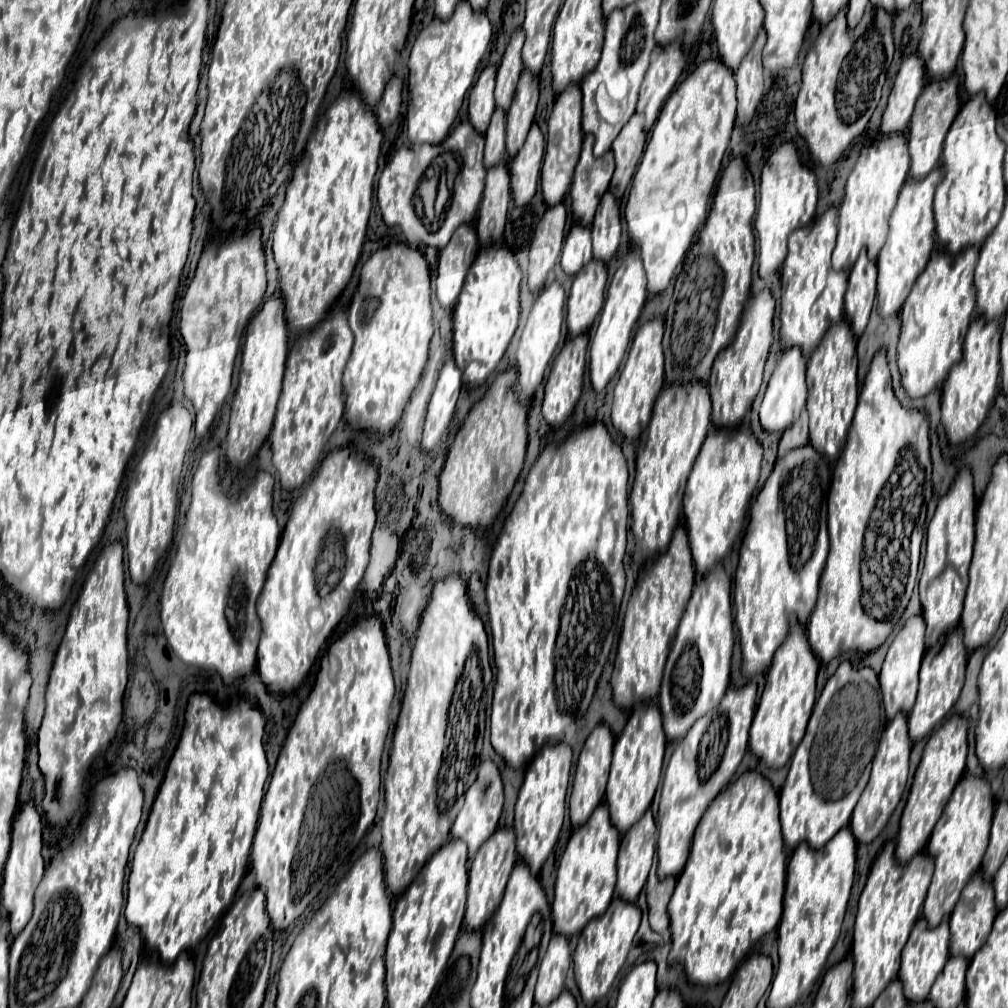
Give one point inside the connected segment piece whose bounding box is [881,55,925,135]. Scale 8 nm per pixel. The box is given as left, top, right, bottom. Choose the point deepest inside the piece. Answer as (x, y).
(911, 77)

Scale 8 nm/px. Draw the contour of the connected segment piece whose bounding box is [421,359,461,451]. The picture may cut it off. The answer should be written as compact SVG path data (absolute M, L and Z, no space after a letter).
M449 359L449 361L445 361L445 365L439 373L435 391L433 391L429 407L427 407L423 439L421 439L421 447L425 451L431 451L439 443L443 431L449 427L459 391L461 391L461 373L459 373L459 367L455 365L455 361Z

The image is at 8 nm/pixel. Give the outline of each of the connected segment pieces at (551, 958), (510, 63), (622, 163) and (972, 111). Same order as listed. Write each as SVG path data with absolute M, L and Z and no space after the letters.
M553 935L547 947L547 953L539 965L539 977L535 987L537 1005L547 1007L555 997L559 997L569 963L571 963L571 951L569 951L567 937Z
M521 29L513 31L509 45L505 49L505 55L501 59L501 65L497 69L497 87L495 87L495 103L497 107L501 107L503 111L509 109L519 75L523 71L523 63L521 63L521 49L523 49L523 41L525 41L525 33Z
M635 113L625 127L621 129L621 133L617 135L617 139L613 141L613 153L615 153L615 173L611 179L611 187L609 191L621 199L637 165L639 159L643 155L645 149L645 129L643 129L643 115Z
M977 93L961 107L947 133L943 149L945 179L935 189L935 233L949 253L959 253L967 245L983 243L995 229L1005 201L1003 153L1005 145L995 133L995 111L983 93Z

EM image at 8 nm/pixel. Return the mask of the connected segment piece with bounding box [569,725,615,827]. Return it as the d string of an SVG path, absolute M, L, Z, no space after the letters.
M597 725L589 737L583 743L579 761L577 761L577 769L575 769L575 777L573 777L573 791L569 797L569 811L571 811L571 825L579 827L583 825L589 815L593 813L593 809L603 801L605 795L605 785L607 785L607 775L609 775L609 765L611 765L611 749L613 749L613 733L609 731L607 725Z

